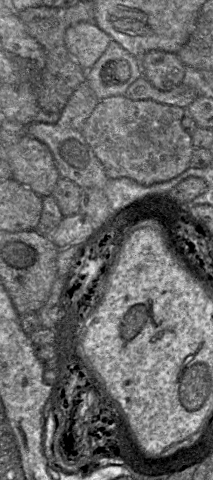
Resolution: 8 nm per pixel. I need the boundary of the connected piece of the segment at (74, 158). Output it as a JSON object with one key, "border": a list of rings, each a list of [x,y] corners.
{"border":[[[83,81],[68,99],[56,123],[32,122],[27,126],[27,135],[46,144],[53,155],[60,177],[71,180],[80,188],[103,190],[109,179],[122,177],[150,186],[169,181],[190,167],[194,147],[191,135],[185,132],[181,124],[184,116],[186,108],[152,100],[131,100],[124,95],[99,101],[88,83]]]}

